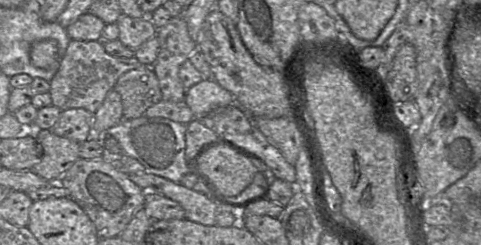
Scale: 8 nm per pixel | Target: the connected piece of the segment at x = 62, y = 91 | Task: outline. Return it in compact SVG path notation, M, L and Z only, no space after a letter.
M71 39L65 54L60 60L58 70L50 81L49 94L51 95L52 105L61 111L82 108L94 114L121 75L130 70L145 68L151 67L142 64L134 56L126 58L108 54L100 40L81 41Z

